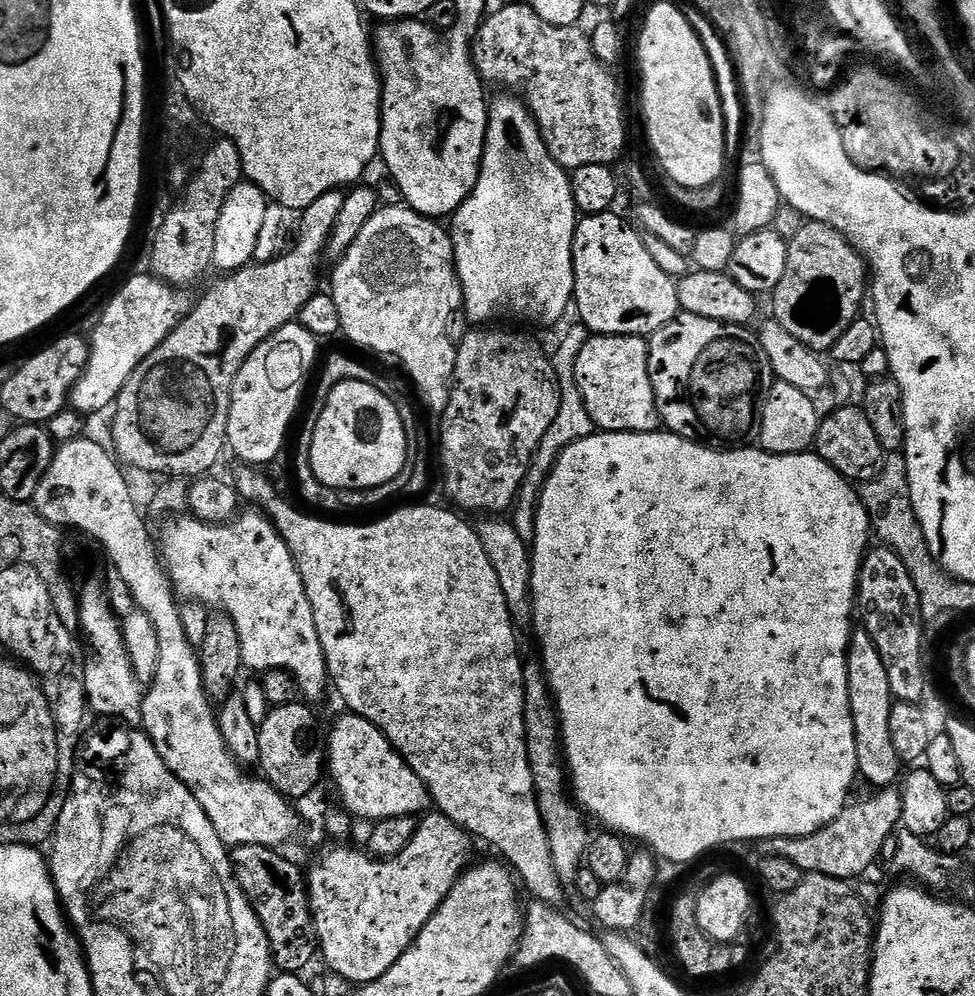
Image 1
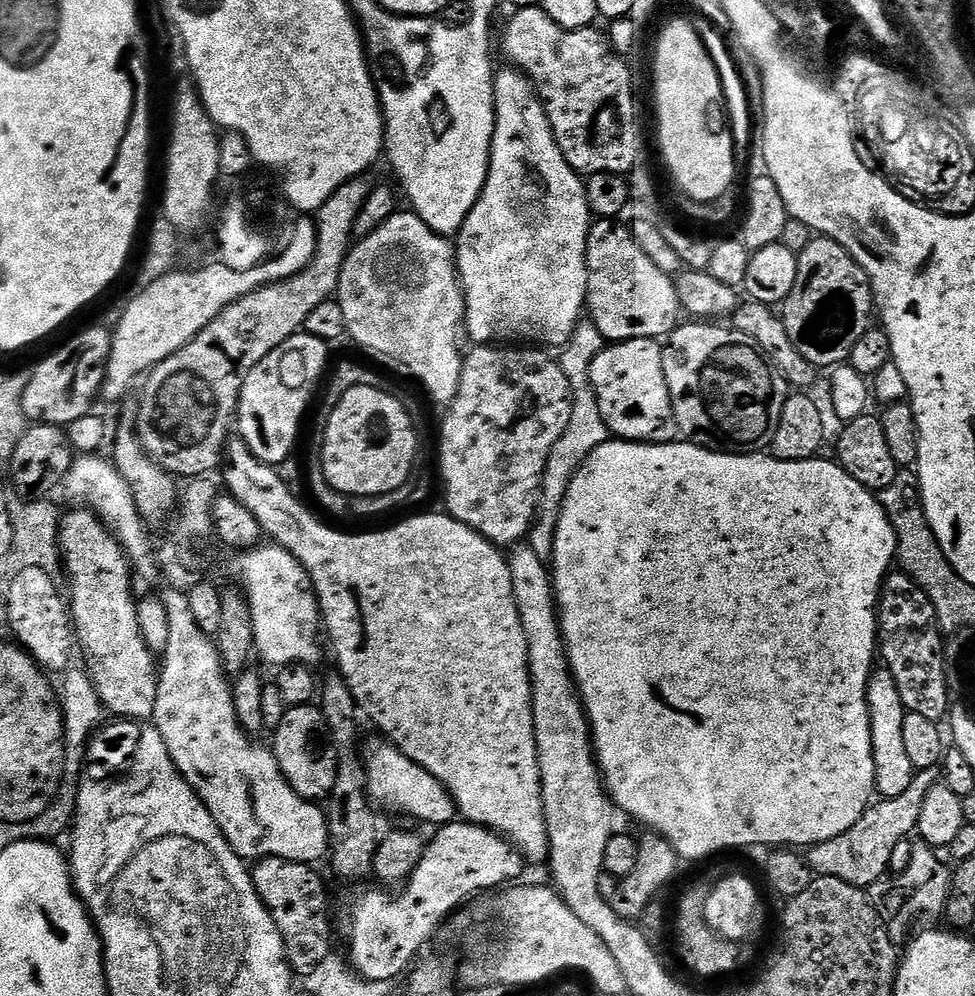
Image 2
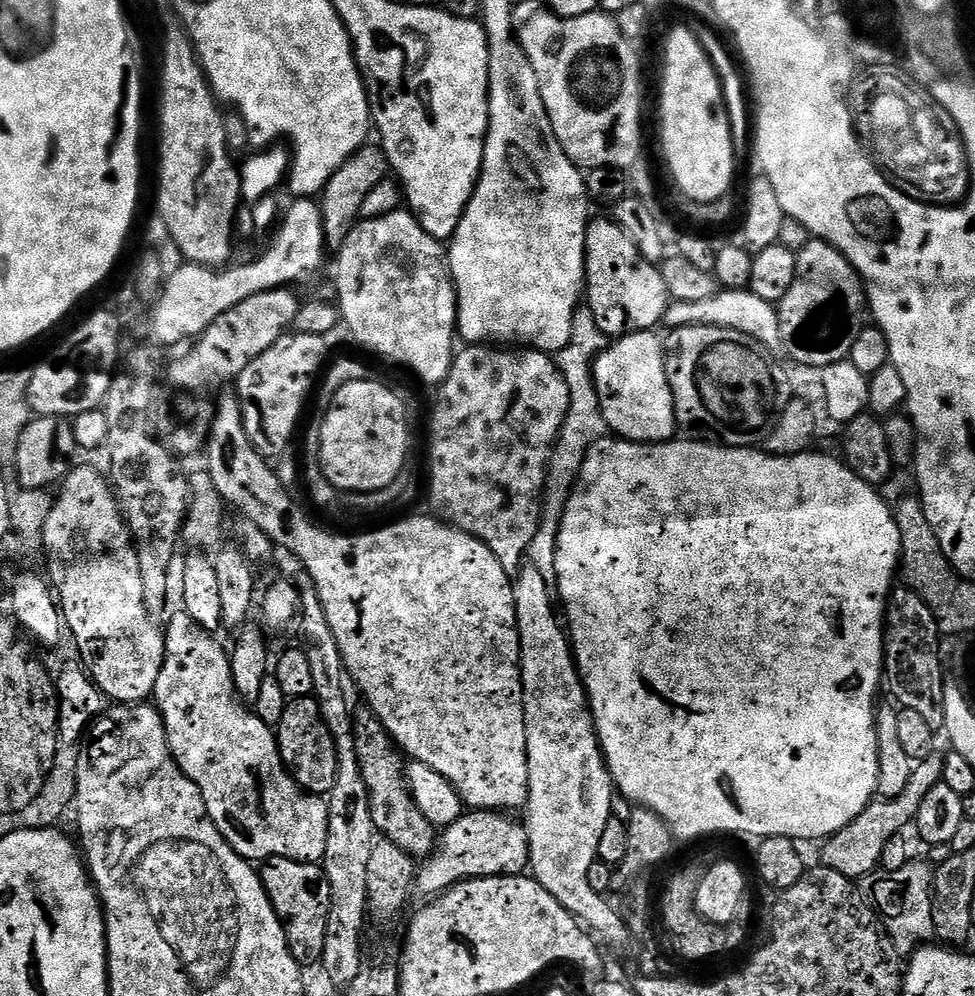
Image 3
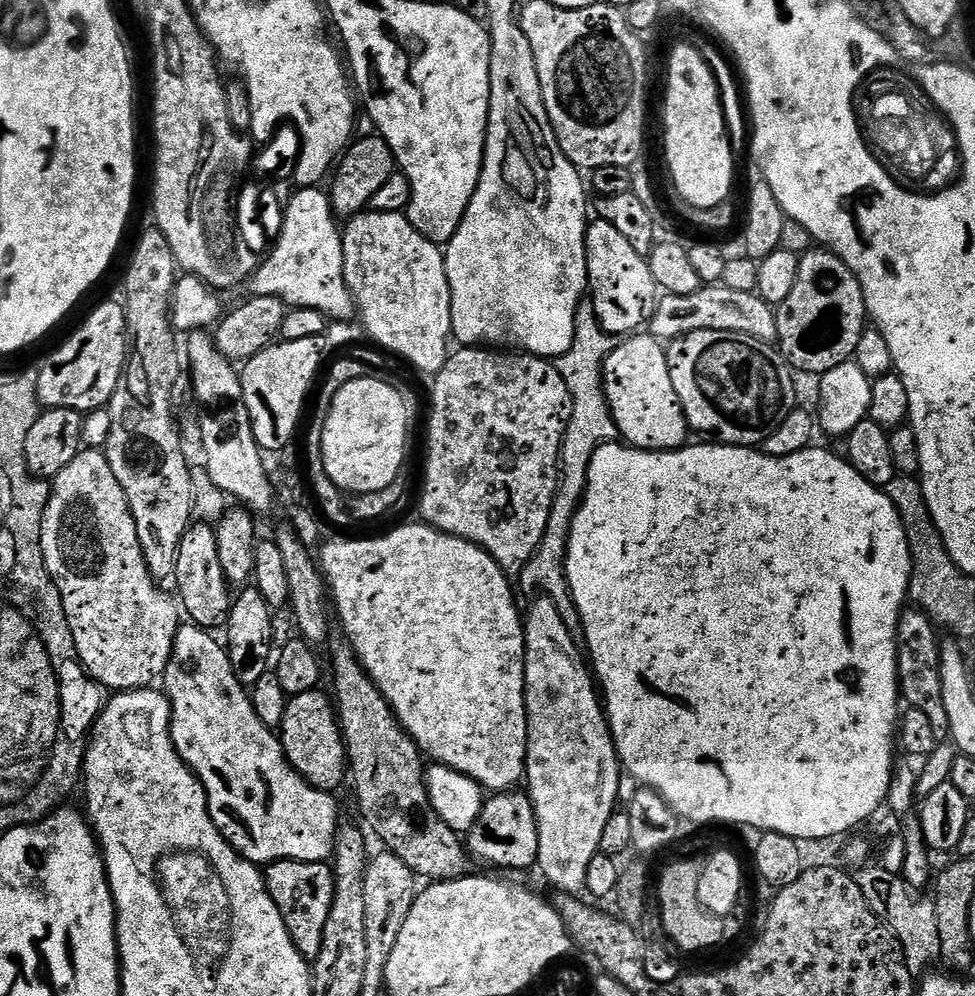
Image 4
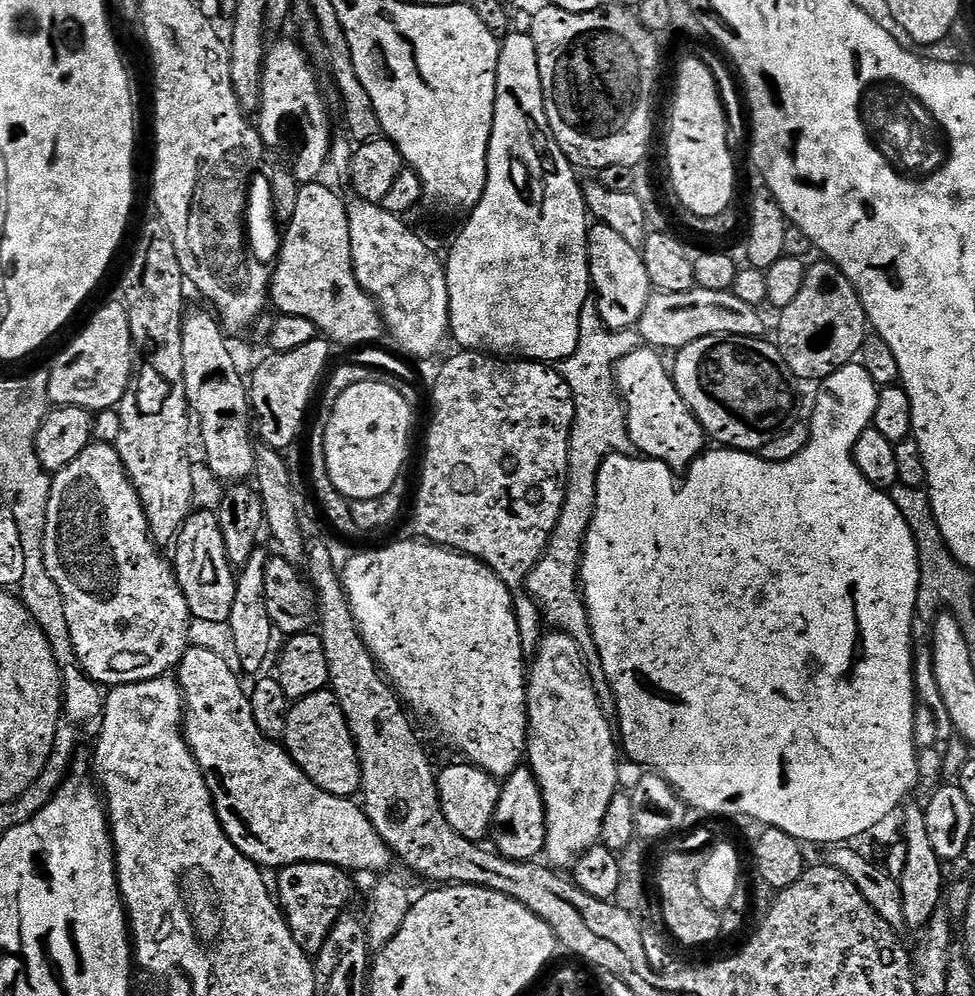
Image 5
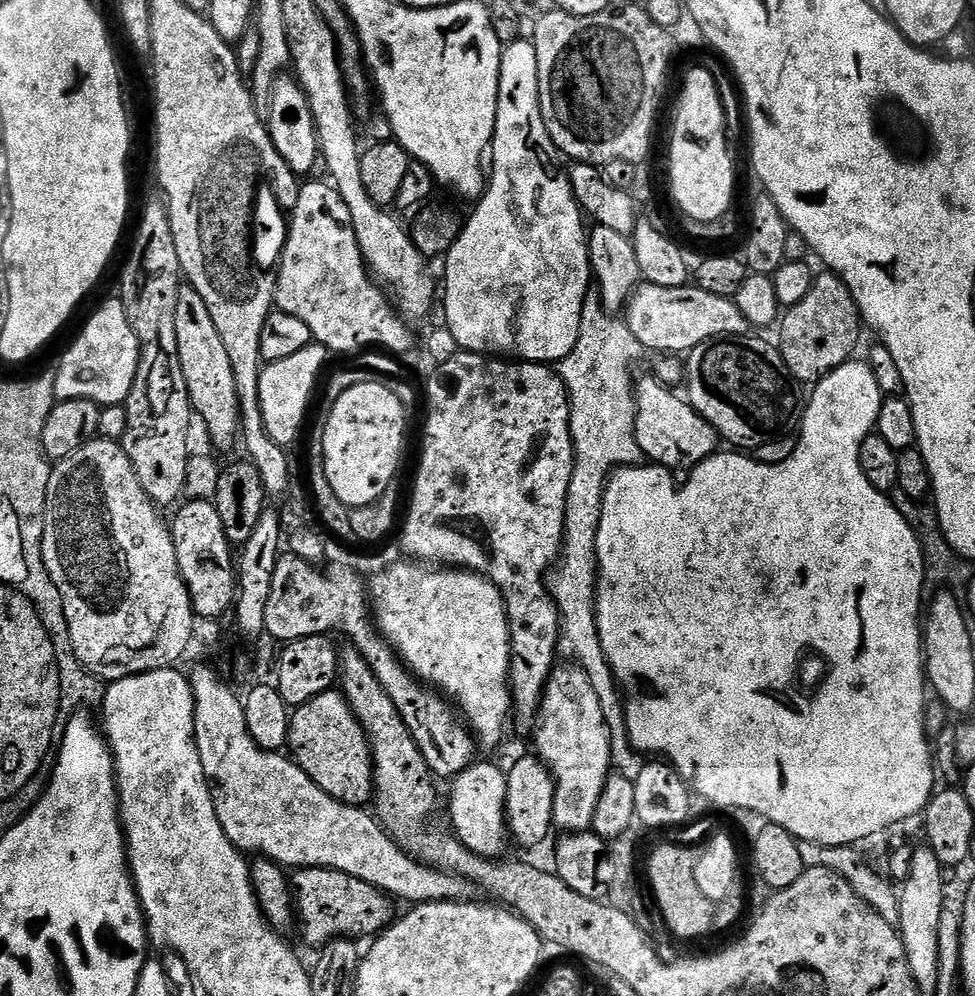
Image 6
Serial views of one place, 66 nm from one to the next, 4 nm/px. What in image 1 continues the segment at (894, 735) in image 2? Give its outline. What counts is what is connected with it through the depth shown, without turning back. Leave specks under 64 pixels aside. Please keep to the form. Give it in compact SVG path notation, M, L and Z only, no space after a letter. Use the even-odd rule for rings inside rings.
M863 628L853 631L851 642L848 644L847 676L855 724L857 771L868 783L876 786L875 789L889 789L895 781L899 781L902 774L902 762L890 735L890 710L894 699L884 662L874 646L873 639Z

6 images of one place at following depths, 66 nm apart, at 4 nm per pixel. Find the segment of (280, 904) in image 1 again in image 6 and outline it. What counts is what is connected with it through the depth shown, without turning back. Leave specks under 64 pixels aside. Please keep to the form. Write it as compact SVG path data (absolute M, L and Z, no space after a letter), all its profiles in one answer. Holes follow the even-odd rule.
M301 868L291 873L290 887L294 897L294 916L298 924L300 920L300 936L315 950L320 950L332 940L341 938L375 937L393 923L393 901L388 893L370 886L370 882L362 882L362 878L354 878L345 872L333 868Z

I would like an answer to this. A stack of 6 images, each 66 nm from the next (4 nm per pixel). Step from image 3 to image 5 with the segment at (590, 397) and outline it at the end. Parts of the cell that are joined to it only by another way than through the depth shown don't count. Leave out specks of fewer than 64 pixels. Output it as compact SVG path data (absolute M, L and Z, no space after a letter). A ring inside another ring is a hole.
M589 298L582 306L580 315L580 333L578 334L578 346L574 354L570 354L568 360L559 365L558 371L564 377L564 381L570 386L574 398L574 422L572 423L572 438L568 441L568 479L564 482L564 505L562 514L558 514L558 522L552 531L552 537L548 539L548 549L543 558L536 563L534 570L530 570L526 581L527 595L540 607L543 619L552 623L553 629L566 633L579 646L584 661L588 663L588 672L592 676L594 694L598 694L598 702L604 713L609 718L616 715L616 698L612 695L612 688L604 677L604 668L600 665L600 655L596 653L596 643L592 637L592 627L588 621L588 607L584 604L584 594L580 587L580 560L584 556L584 539L588 533L588 527L592 521L592 515L596 509L596 479L602 462L614 453L629 455L633 451L628 433L628 423L624 417L624 402L620 399L620 391L616 389L616 364L626 354L641 347L639 331L623 328L622 330L610 330L602 322L600 311L595 299Z

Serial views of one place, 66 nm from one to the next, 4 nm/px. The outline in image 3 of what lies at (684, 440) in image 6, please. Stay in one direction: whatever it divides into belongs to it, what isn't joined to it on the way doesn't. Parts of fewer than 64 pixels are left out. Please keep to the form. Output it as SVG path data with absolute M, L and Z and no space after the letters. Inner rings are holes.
M649 330L619 337L615 342L609 343L608 347L596 357L596 363L592 366L592 377L598 390L602 414L609 429L617 437L635 440L638 444L667 444L678 436L676 403L666 374L666 344L661 337L659 340L656 334L655 331Z

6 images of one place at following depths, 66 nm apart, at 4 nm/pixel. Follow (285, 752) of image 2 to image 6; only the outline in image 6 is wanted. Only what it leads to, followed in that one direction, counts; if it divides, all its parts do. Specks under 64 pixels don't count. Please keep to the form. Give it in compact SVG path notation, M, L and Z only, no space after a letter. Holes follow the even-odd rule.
M329 690L318 694L299 705L291 718L286 748L296 765L330 798L343 804L367 805L374 796L371 746L343 693Z

